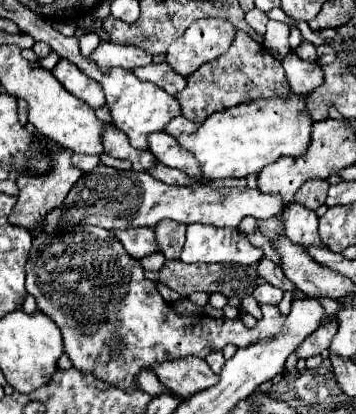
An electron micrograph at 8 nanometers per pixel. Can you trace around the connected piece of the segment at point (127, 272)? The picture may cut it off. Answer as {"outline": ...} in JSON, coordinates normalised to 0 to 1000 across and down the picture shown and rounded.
{"outline":[[[222,548],[211,558],[183,558],[183,563],[93,563],[93,597],[81,606],[81,626],[76,626],[76,640],[70,640],[70,655],[76,655],[76,708],[98,717],[104,727],[104,742],[154,775],[154,785],[171,795],[177,804],[177,824],[183,824],[183,853],[194,857],[199,877],[211,891],[222,891],[228,901],[256,901],[267,906],[278,920],[301,920],[306,930],[323,930],[329,940],[346,940],[346,944],[385,944],[390,930],[385,930],[385,906],[407,891],[430,891],[435,882],[458,877],[458,872],[475,872],[475,867],[503,867],[503,862],[525,862],[525,857],[542,857],[542,862],[581,862],[587,853],[598,848],[615,848],[626,843],[638,829],[660,829],[671,838],[694,838],[728,819],[744,819],[744,814],[767,814],[789,800],[789,785],[801,775],[795,761],[784,761],[784,746],[767,742],[767,737],[739,737],[739,771],[711,790],[711,795],[694,795],[677,771],[638,771],[638,766],[621,766],[621,771],[598,771],[598,766],[581,766],[581,761],[497,761],[486,751],[486,742],[475,732],[458,727],[458,717],[447,713],[447,703],[435,698],[435,684],[430,679],[413,679],[402,669],[402,645],[385,626],[374,626],[351,601],[346,592],[334,592],[334,582],[323,582],[323,572],[312,572],[312,558],[301,553],[284,553],[284,548]]]}

